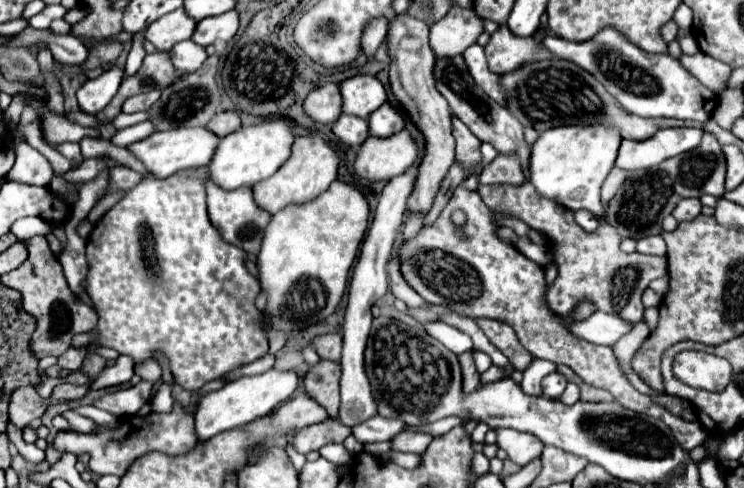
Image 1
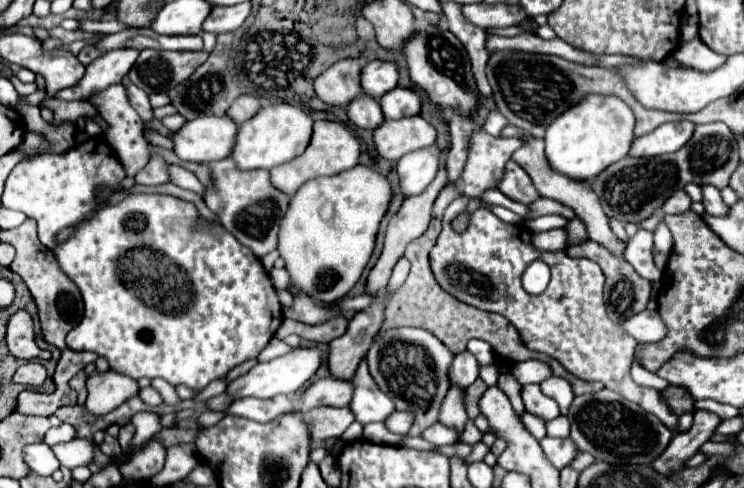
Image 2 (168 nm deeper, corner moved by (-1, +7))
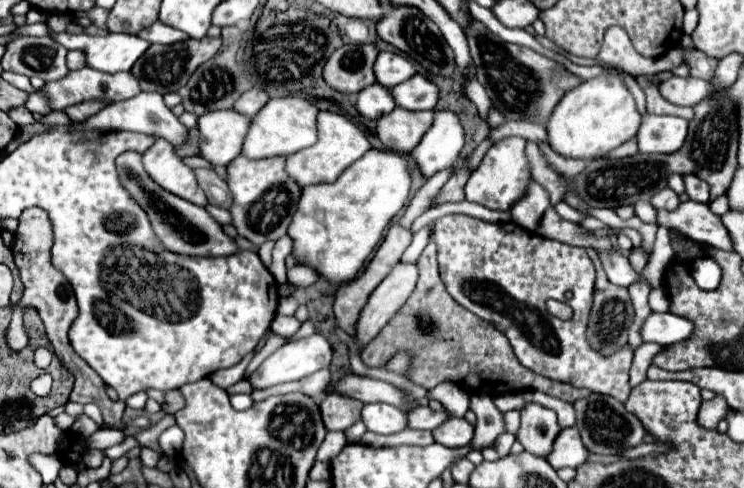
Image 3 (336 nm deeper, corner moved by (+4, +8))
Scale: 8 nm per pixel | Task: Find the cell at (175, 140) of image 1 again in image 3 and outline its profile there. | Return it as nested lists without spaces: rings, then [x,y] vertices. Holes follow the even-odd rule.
[[[215,110],[213,114],[199,116],[199,158],[213,166],[227,166],[241,154],[249,122],[247,116],[235,110]]]

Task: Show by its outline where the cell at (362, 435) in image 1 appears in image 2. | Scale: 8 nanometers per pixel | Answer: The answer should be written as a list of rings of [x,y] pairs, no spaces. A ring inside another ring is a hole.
[[[396,411],[386,419],[386,427],[392,433],[400,433],[400,435],[406,435],[412,423],[414,423],[414,415],[410,415],[410,411]]]

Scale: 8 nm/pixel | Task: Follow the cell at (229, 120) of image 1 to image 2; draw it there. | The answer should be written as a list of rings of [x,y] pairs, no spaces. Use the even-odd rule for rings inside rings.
[[[240,95],[240,97],[232,103],[232,107],[230,107],[230,111],[228,111],[226,115],[232,117],[232,119],[240,125],[240,123],[248,121],[250,117],[254,117],[254,113],[256,113],[258,109],[260,109],[260,103],[258,103],[256,97],[252,97],[252,95]]]

